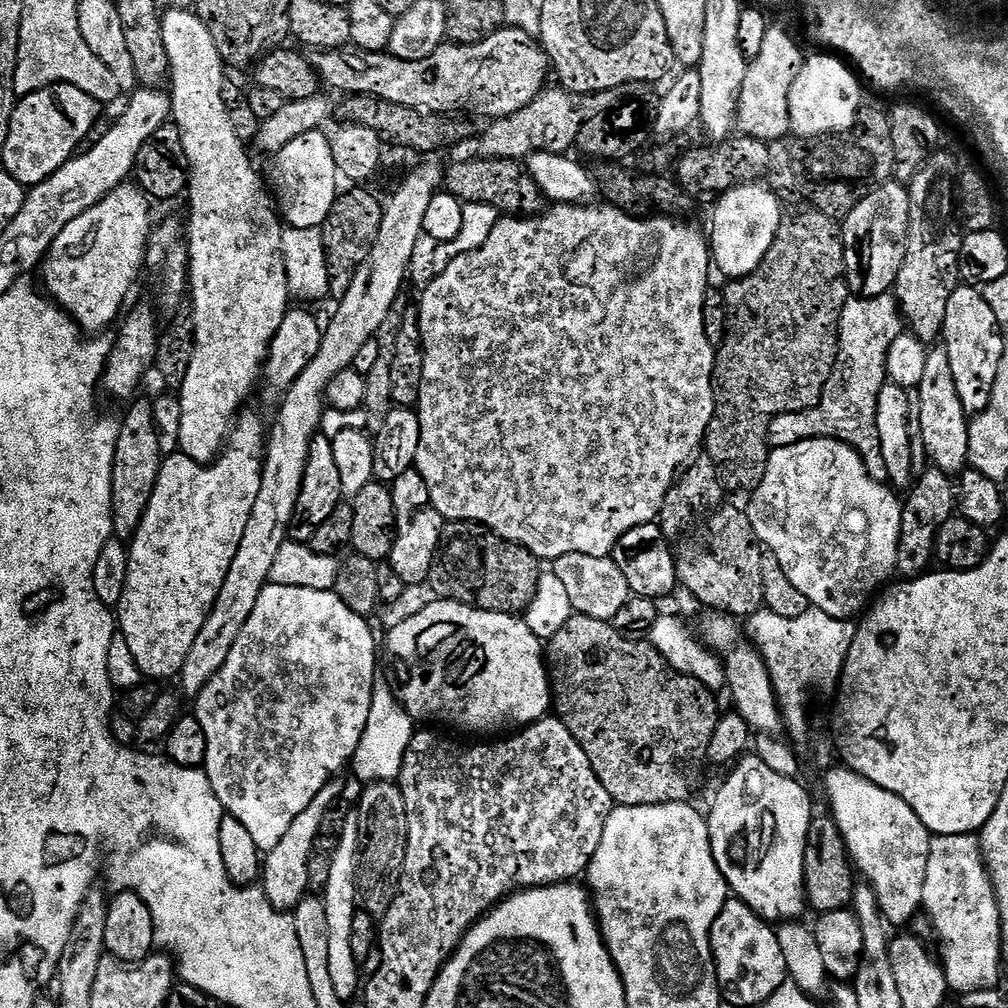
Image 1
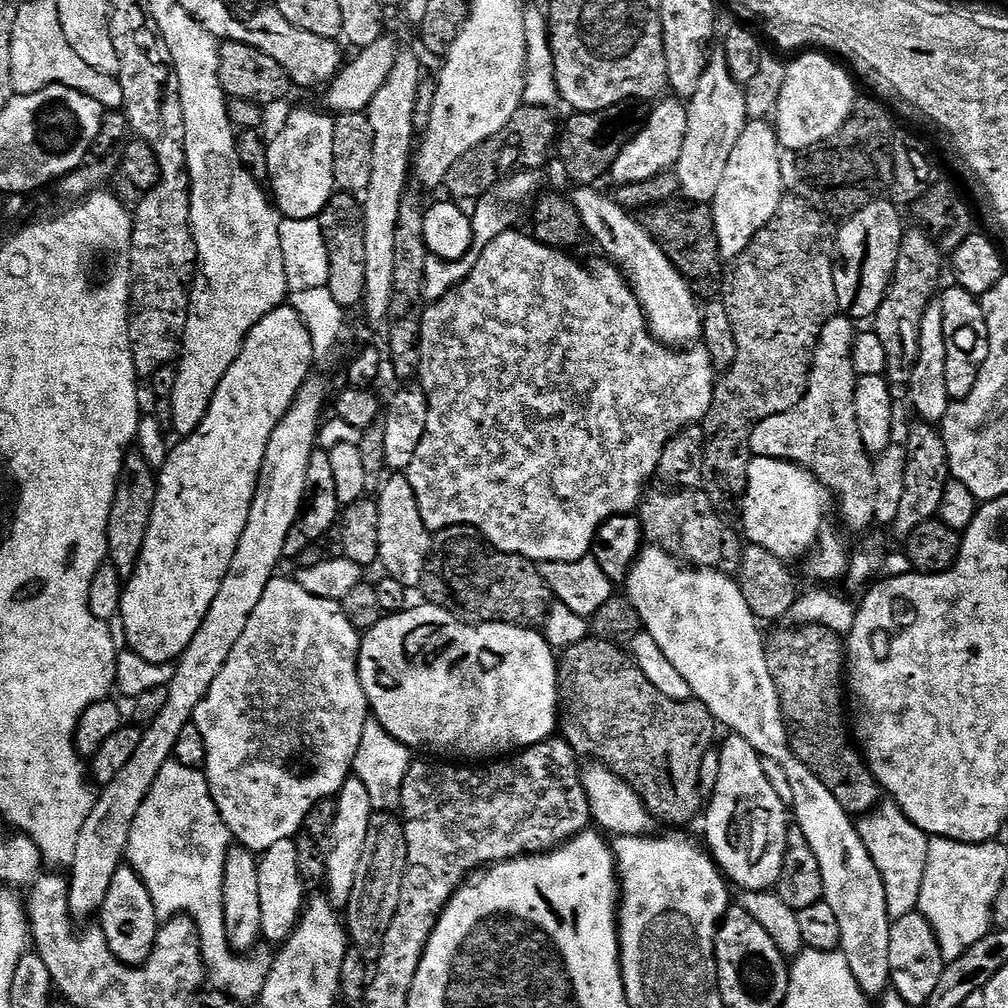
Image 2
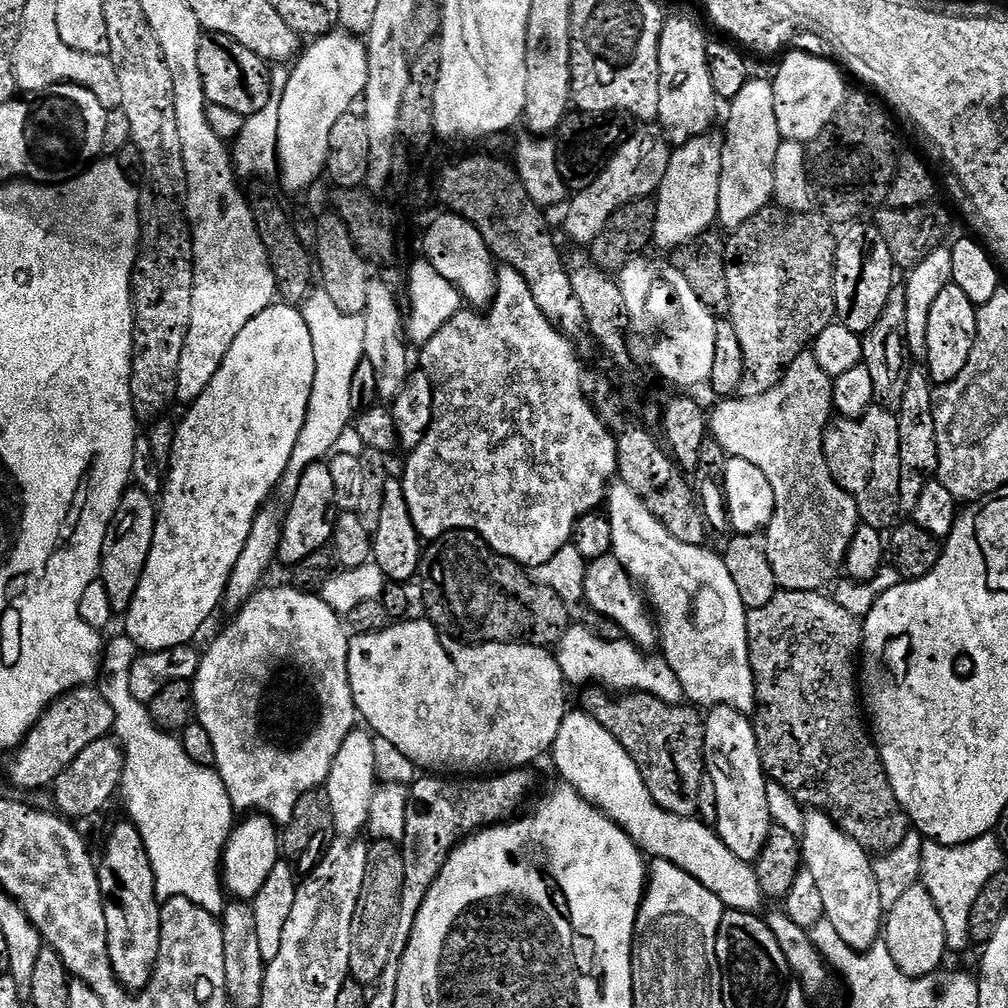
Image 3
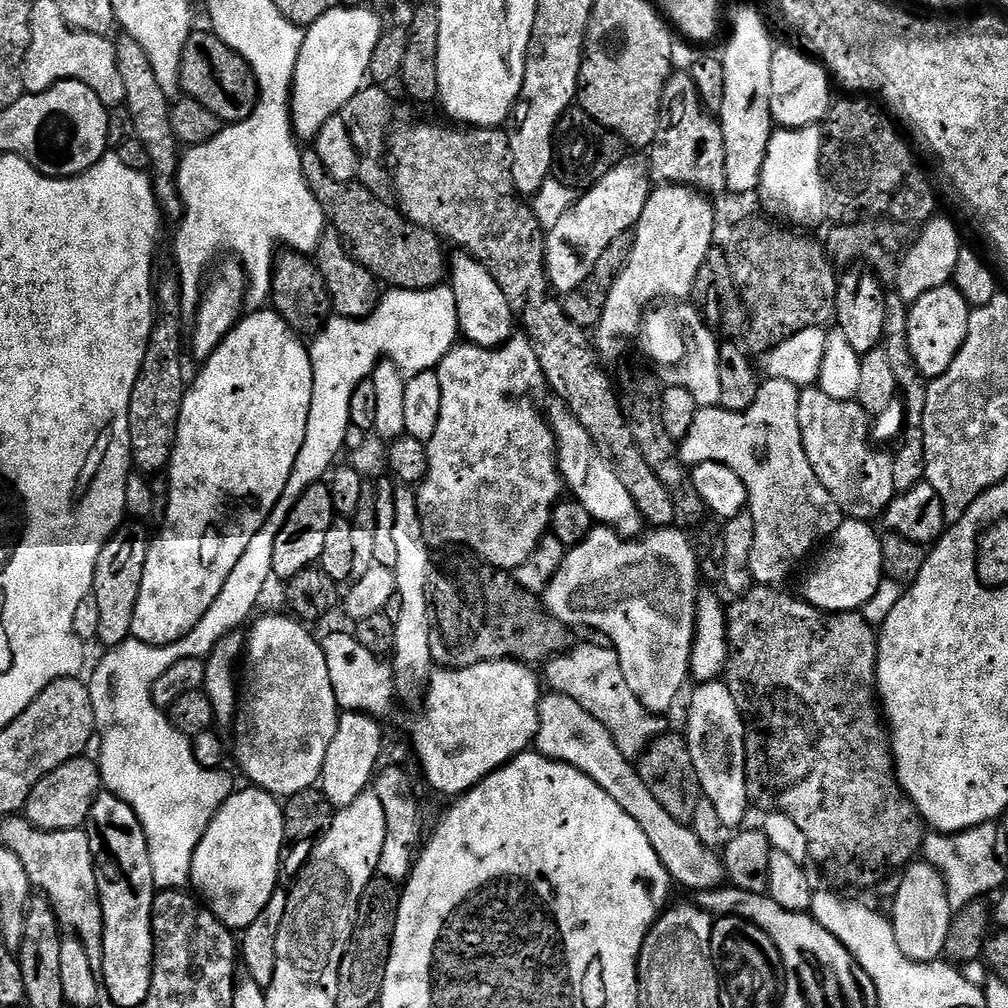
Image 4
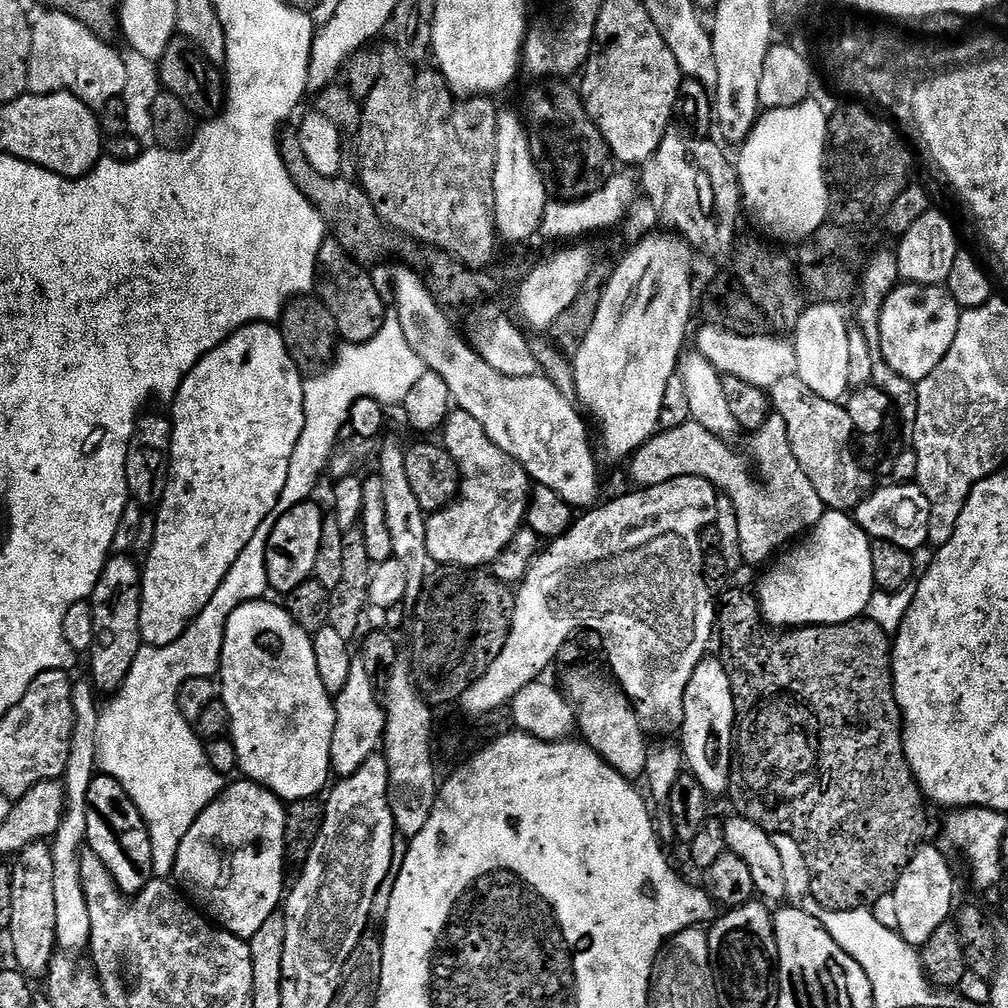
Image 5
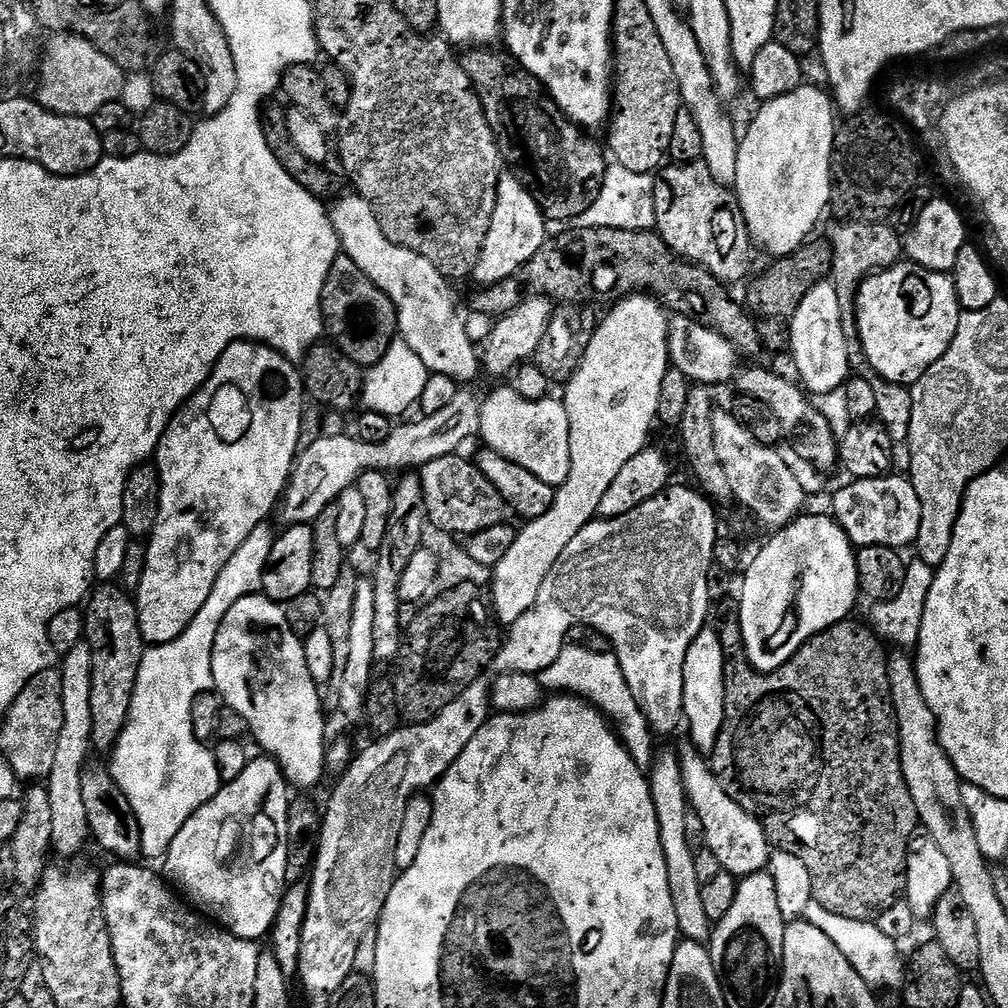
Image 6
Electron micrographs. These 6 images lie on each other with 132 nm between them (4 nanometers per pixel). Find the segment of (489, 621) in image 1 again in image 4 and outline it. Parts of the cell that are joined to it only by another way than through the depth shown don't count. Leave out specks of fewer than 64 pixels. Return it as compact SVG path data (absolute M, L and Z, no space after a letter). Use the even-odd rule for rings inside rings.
M351 631L332 632L323 637L326 666L330 666L330 682L334 686L336 701L344 712L363 712L377 718L392 708L392 700L396 696L396 682L391 663L375 656L362 642L356 640ZM491 660L475 664L469 668L446 668L443 670L433 671L430 677L430 683L426 689L426 705L428 709L424 712L424 720L420 720L412 728L412 744L416 747L416 756L420 759L420 768L424 771L424 776L428 779L428 784L436 792L441 792L447 798L455 798L469 792L470 789L478 782L482 782L494 770L498 770L504 764L508 764L516 756L521 756L524 752L529 751L535 745L538 726L540 725L540 701L542 691L542 680L539 675L536 676L529 665L518 660Z

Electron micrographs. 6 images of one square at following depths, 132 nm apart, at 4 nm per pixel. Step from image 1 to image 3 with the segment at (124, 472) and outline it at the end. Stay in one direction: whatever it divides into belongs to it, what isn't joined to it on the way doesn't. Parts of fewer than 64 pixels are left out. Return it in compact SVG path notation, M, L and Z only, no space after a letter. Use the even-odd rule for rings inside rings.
M135 486L125 490L118 502L118 510L114 510L114 518L102 542L98 573L99 580L106 586L106 594L110 594L113 613L127 614L134 602L138 582L142 582L142 574L146 570L146 558L150 558L150 546L154 542L157 515L157 501Z

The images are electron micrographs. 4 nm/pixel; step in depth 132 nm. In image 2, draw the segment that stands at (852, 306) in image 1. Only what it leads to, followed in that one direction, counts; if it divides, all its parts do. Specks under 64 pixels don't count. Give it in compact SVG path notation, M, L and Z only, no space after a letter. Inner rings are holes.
M837 314L830 317L826 322L826 326L822 326L822 334L816 343L816 349L812 355L812 373L808 375L808 389L802 398L802 402L798 402L798 406L794 406L790 410L786 410L782 414L774 414L774 418L766 418L754 430L754 434L750 438L750 446L752 447L753 456L765 456L766 458L778 458L779 460L789 460L792 464L798 464L802 468L807 468L808 471L813 472L821 484L828 487L828 491L832 493L833 497L838 501L838 512L840 508L840 516L844 519L844 524L848 528L853 528L854 531L860 532L863 528L873 526L876 519L875 516L875 498L878 494L878 483L875 481L875 463L873 457L866 451L864 443L862 442L862 434L858 428L858 414L856 413L856 381L858 379L854 362L852 361L852 343L856 340L858 335L858 328L853 321L849 320L843 314Z

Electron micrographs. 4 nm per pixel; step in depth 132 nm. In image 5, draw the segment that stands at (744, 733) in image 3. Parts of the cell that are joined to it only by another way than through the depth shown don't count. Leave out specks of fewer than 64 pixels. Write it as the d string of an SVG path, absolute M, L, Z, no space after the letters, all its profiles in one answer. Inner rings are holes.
M706 658L694 670L690 686L684 695L684 725L679 730L686 768L708 792L709 797L723 797L732 784L734 771L734 733L736 711L730 678L724 669L723 659Z

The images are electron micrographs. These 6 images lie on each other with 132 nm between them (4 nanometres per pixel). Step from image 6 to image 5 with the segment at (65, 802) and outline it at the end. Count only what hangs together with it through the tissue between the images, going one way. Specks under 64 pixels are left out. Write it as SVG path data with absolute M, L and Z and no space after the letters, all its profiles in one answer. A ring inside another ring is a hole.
M77 679L72 686L72 705L74 706L74 734L70 738L70 762L66 762L66 770L62 777L64 791L66 793L66 807L64 817L58 826L55 836L51 837L52 857L54 858L54 903L56 916L58 917L58 926L56 927L57 945L65 953L80 954L90 945L90 910L86 906L86 894L82 890L82 880L80 878L80 853L85 847L88 839L86 830L86 794L90 790L90 782L98 774L96 754L95 754L95 734L97 733L98 720L101 711L101 705L96 704L98 699L93 685L87 679Z

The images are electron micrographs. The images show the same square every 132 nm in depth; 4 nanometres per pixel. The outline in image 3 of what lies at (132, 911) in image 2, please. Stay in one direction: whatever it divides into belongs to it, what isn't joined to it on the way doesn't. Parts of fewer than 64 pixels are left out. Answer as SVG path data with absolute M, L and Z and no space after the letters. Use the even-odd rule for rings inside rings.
M128 818L116 824L104 853L98 856L100 893L104 899L110 966L127 992L143 992L156 969L160 949L161 901L156 899L154 870L140 829Z

